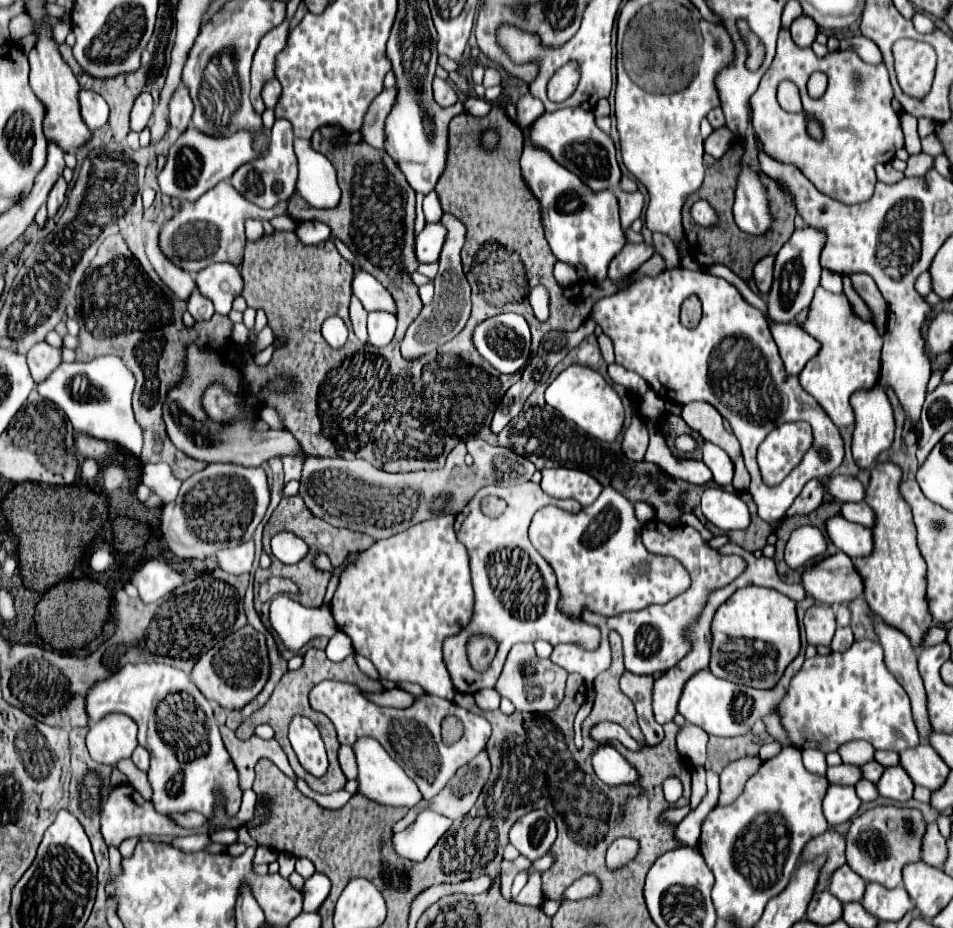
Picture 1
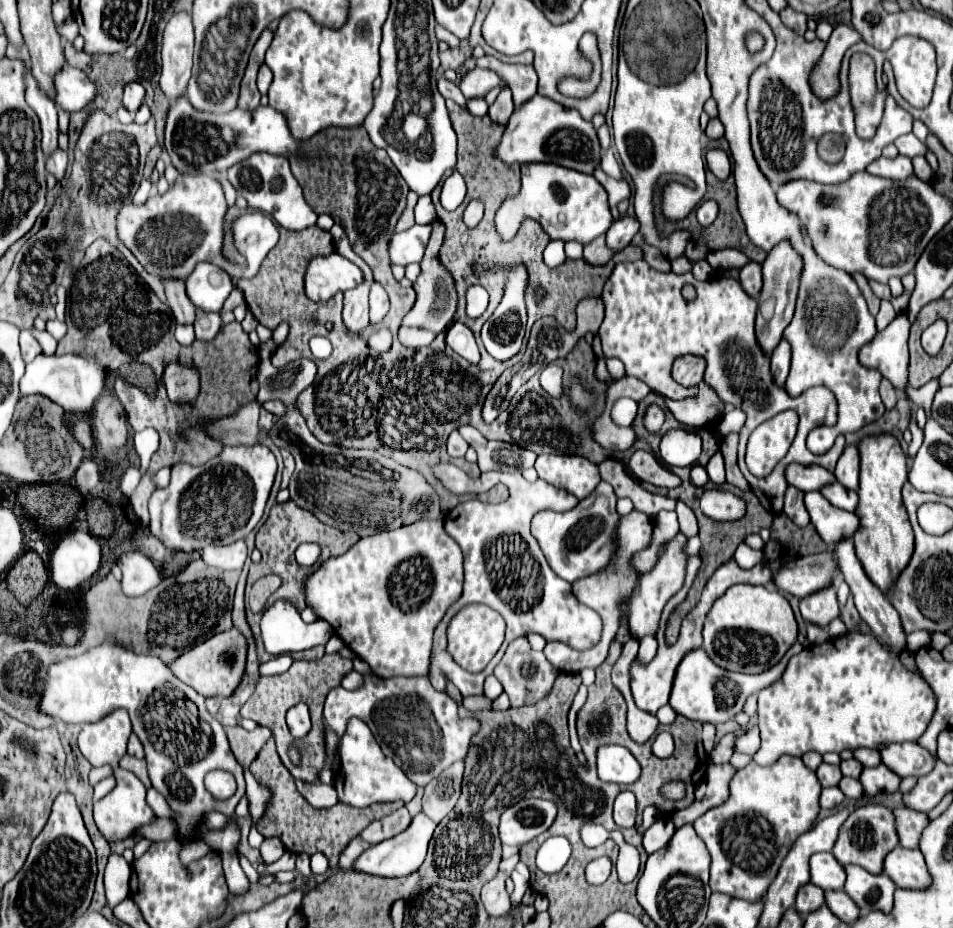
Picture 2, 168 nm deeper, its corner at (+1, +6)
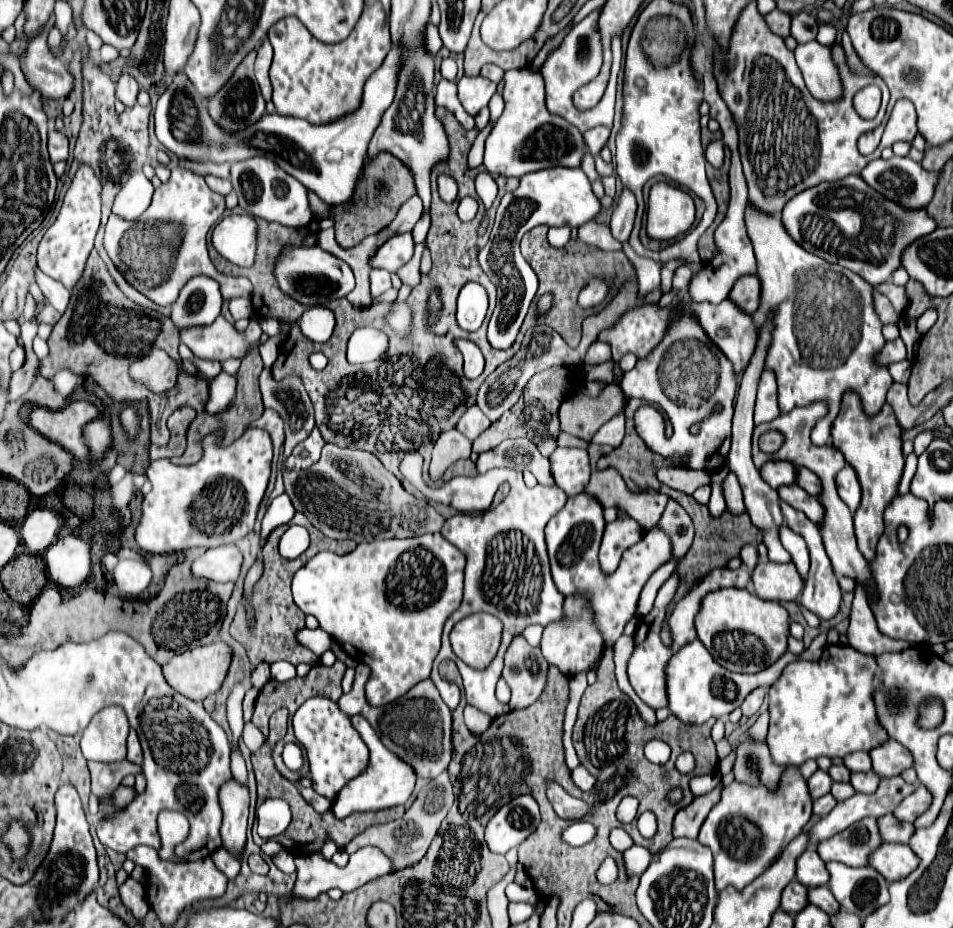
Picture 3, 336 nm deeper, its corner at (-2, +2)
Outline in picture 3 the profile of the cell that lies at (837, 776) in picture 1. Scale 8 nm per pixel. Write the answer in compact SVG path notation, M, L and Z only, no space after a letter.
M817 770L809 780L807 780L807 788L809 788L809 794L813 800L817 800L819 796L825 796L829 794L831 790L831 778L827 772L823 770Z

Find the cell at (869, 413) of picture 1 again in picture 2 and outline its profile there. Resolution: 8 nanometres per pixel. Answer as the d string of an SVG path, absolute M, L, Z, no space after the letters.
M850 444L844 448L838 466L834 470L838 482L850 490L858 488L858 474L860 474L860 452L858 444Z

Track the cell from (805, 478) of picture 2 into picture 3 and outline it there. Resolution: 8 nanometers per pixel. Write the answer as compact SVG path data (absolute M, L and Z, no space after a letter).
M769 460L761 466L759 470L761 478L771 486L779 488L783 484L795 484L795 466L791 462L781 462L781 460Z

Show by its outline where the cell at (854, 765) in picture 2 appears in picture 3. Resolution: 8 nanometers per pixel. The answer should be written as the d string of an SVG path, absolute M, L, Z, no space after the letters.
M841 764L841 766L831 766L829 770L827 770L827 774L831 776L831 780L833 782L849 782L849 770Z

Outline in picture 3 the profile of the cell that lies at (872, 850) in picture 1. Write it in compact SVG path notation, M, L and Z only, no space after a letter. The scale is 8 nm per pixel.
M863 818L833 838L819 842L817 854L823 862L835 860L847 866L865 866L867 854L871 854L881 842L879 830L875 830L875 818Z

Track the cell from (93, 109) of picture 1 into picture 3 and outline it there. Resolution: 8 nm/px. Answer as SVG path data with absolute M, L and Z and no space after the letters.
M47 32L31 38L19 54L19 66L25 80L47 98L63 100L73 90L73 76L69 68L49 52Z

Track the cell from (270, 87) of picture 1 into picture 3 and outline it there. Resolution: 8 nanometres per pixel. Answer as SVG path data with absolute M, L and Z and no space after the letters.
M263 40L261 48L257 50L257 60L254 64L254 74L256 82L259 82L259 88L261 88L261 94L265 98L267 104L271 104L272 98L272 86L269 77L269 69L272 64L273 48L269 44L269 40Z

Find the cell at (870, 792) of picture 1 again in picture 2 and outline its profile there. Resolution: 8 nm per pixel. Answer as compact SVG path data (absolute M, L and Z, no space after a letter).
M842 778L838 786L840 786L840 790L846 794L846 798L854 798L854 800L858 800L860 796L864 796L862 782L856 780L856 778Z

